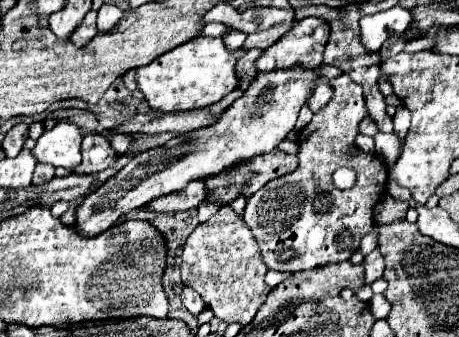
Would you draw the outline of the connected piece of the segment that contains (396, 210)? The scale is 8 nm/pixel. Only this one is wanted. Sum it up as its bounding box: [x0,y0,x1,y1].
[376,196,408,224]

